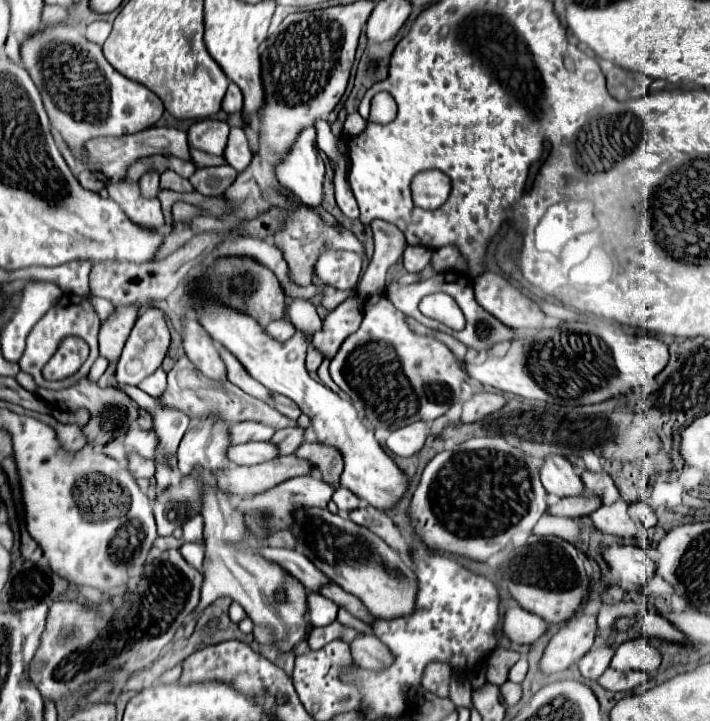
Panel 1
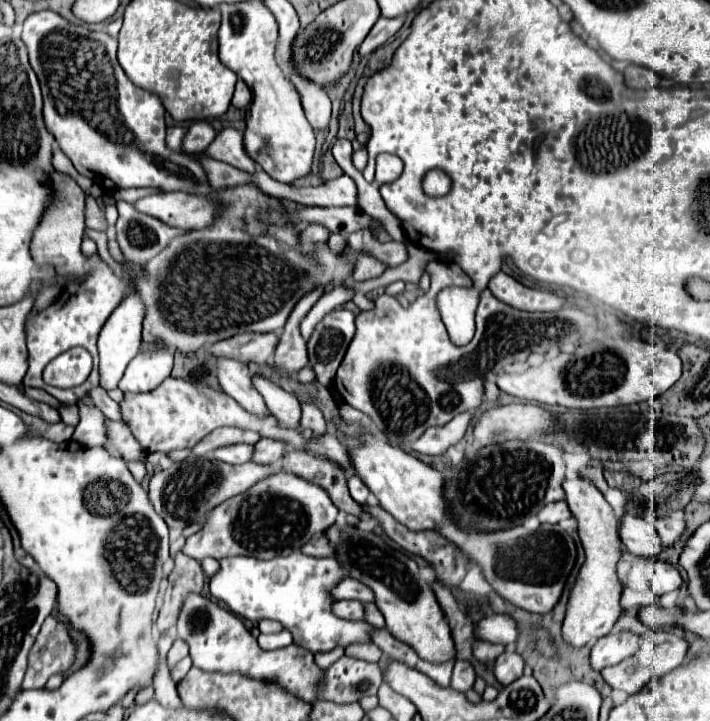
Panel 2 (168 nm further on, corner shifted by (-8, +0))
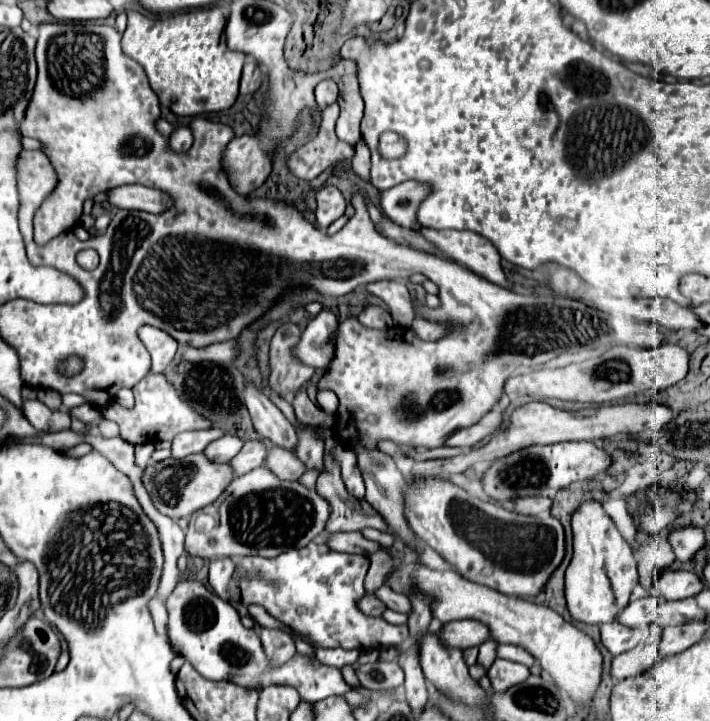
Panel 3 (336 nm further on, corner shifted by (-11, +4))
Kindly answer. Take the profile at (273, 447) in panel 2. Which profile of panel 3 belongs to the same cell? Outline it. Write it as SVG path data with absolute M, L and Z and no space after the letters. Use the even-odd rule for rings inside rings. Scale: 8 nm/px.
M246 442L240 450L240 454L236 454L236 458L232 458L230 466L232 470L236 470L236 476L242 476L258 466L264 464L264 458L268 454L268 448L262 442Z

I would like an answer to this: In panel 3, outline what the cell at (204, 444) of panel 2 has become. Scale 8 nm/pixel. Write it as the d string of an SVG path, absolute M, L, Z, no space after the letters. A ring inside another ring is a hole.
M208 428L208 430L194 430L194 432L184 432L184 434L178 434L174 440L172 440L172 458L184 458L188 454L198 454L202 452L212 440L224 436L222 430L214 430L214 428Z

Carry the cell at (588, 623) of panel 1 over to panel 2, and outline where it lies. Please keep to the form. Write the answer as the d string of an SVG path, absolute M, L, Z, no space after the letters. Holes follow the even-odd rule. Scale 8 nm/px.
M585 476L565 478L563 492L569 508L573 510L573 516L579 522L579 536L587 554L587 560L579 570L579 578L575 582L575 588L571 590L571 598L567 604L567 616L563 622L563 640L573 648L583 648L587 644L593 644L593 640L607 636L621 614L619 598L623 586L617 578L617 560L621 556L617 536L617 516L613 514L611 506L597 490L597 486Z

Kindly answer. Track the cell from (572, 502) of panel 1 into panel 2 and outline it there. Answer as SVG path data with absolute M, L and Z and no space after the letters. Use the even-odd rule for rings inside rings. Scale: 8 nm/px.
M553 502L553 504L547 504L545 510L539 512L539 520L541 522L547 522L547 524L559 524L561 520L565 518L571 518L571 510L567 506L567 502Z

